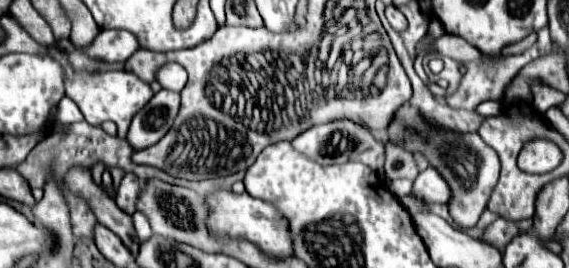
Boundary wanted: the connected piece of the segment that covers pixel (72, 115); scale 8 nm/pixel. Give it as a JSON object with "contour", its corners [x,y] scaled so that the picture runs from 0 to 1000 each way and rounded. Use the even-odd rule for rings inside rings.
{"contour":[[[109,366],[105,381],[102,381],[102,403],[98,403],[98,470],[105,463],[105,470],[120,470],[120,463],[127,463],[127,455],[141,455],[141,448],[148,448],[148,433],[144,433],[144,418],[137,410],[137,396],[123,373],[123,366]]]}

